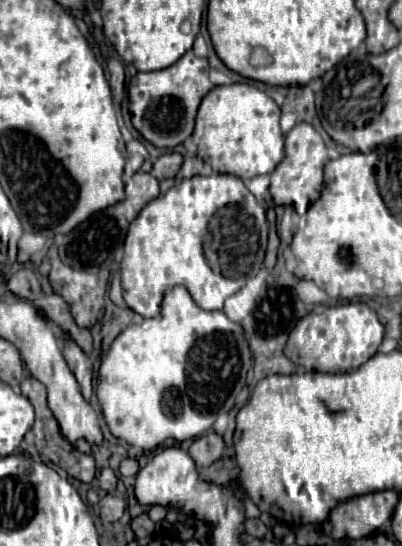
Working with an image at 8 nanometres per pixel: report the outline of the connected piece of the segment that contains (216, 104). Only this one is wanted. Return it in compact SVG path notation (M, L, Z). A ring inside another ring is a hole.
M244 82L213 87L203 97L196 117L192 137L198 146L197 155L208 163L215 173L229 173L247 181L251 177L271 173L283 159L283 133L279 129L281 109L267 93L252 84Z

